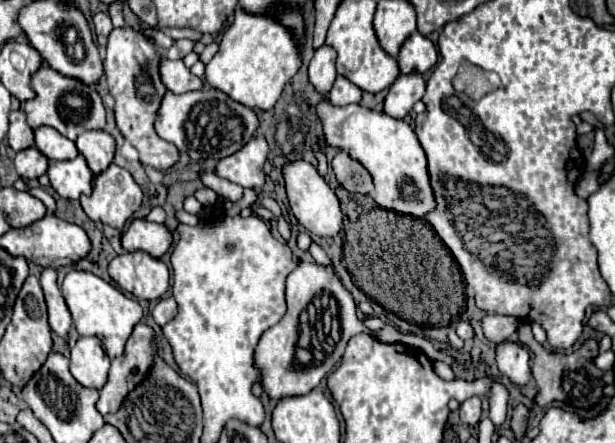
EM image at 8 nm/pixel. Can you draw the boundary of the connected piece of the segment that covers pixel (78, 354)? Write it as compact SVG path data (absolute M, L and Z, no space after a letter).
M80 338L72 348L70 372L86 388L100 390L108 378L110 360L98 338Z

